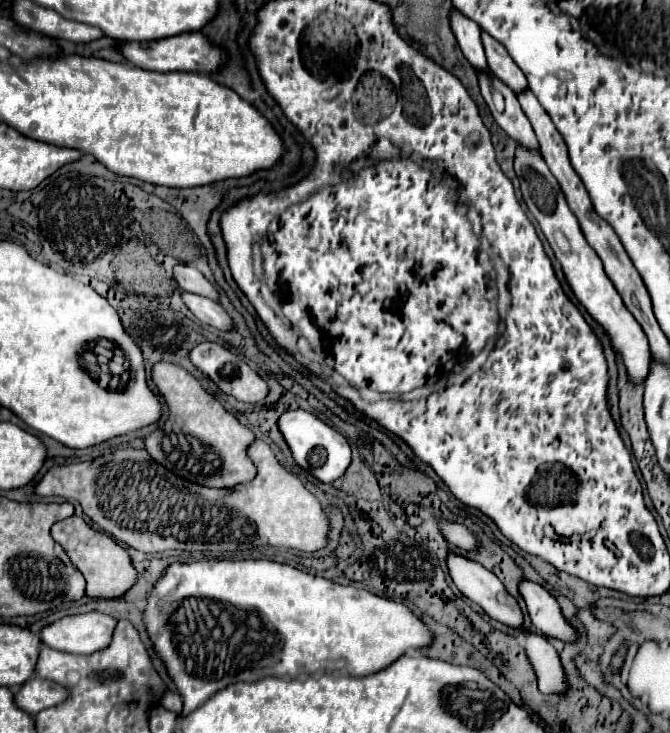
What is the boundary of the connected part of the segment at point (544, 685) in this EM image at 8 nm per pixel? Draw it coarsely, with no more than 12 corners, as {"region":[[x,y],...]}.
{"region":[[523,629],[539,691],[565,697],[569,683],[555,647]]}

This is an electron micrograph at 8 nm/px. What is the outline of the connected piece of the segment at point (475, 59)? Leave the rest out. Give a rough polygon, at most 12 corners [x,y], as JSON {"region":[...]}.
{"region":[[453,9],[451,27],[465,59],[479,73],[489,71],[481,29]]}

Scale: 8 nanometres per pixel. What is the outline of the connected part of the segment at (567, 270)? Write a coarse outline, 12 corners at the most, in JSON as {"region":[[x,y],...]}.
{"region":[[515,153],[523,201],[577,301],[629,381],[651,369],[647,335],[581,237],[541,153]]}

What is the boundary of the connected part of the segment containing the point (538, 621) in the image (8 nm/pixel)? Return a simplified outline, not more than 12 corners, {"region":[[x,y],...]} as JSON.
{"region":[[533,581],[519,591],[533,627],[563,643],[579,639],[557,599]]}

